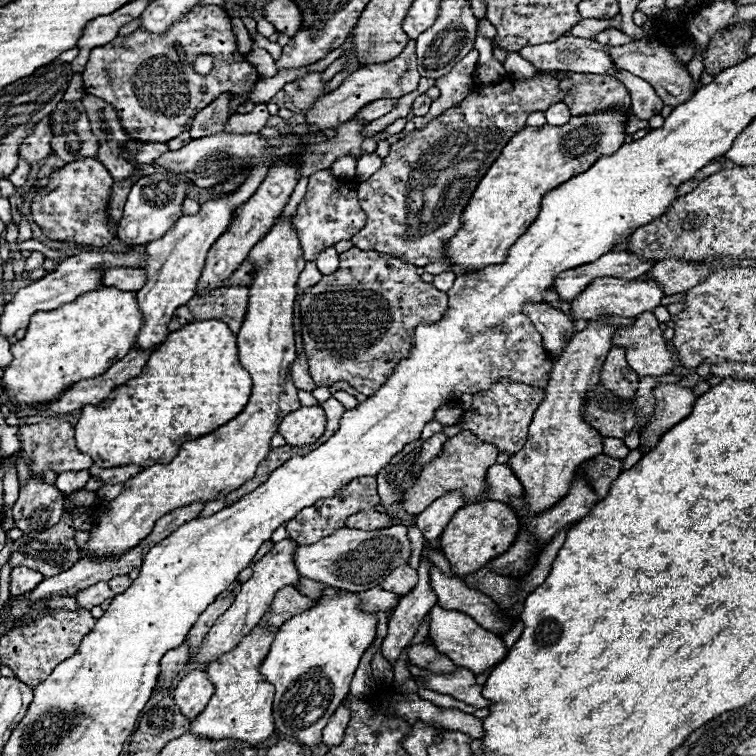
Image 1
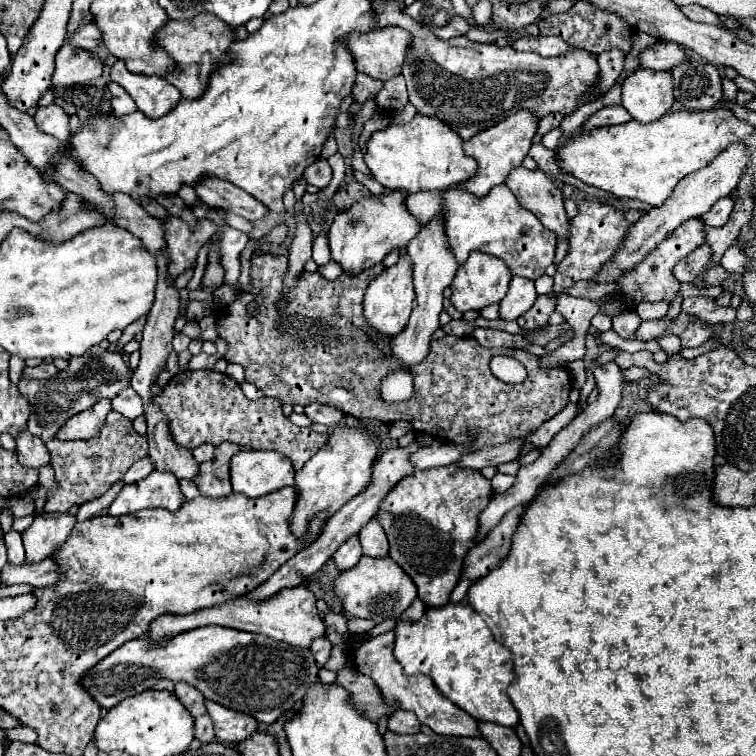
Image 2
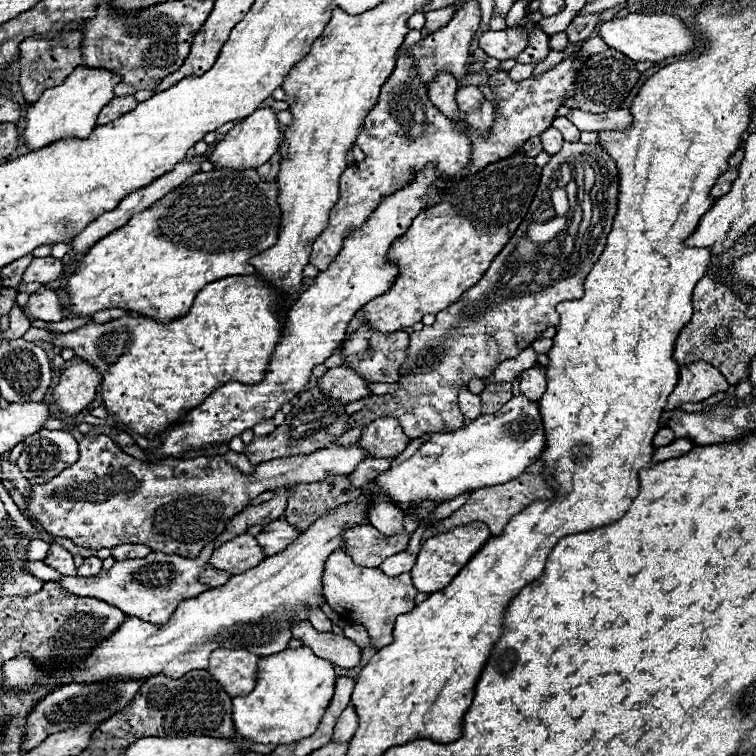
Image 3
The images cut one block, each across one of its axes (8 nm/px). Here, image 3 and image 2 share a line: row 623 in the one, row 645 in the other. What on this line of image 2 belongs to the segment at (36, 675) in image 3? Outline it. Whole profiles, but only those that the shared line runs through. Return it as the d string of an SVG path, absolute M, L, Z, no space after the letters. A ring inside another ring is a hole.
M206 626L206 628L196 628L188 630L186 634L178 634L172 638L164 648L150 648L148 642L142 638L134 638L114 650L108 658L104 658L100 664L96 664L82 680L82 686L96 698L96 702L104 708L112 708L118 702L122 702L128 696L134 696L142 690L148 690L154 686L154 676L156 678L170 678L174 682L188 682L196 686L208 700L218 702L224 708L238 710L244 714L254 716L262 724L272 724L276 722L286 710L296 710L302 704L302 698L310 686L320 682L318 678L318 666L316 660L312 658L310 650L296 648L292 644L272 640L268 636L252 634L252 632L242 632L234 628L222 628L222 626Z

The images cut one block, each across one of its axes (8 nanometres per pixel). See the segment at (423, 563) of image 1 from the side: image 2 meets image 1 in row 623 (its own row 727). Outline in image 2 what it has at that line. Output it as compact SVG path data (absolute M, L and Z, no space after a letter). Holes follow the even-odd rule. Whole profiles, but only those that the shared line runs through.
M396 710L390 720L388 720L388 728L396 734L418 734L420 732L420 720L416 718L416 714L412 712L406 712L406 710Z

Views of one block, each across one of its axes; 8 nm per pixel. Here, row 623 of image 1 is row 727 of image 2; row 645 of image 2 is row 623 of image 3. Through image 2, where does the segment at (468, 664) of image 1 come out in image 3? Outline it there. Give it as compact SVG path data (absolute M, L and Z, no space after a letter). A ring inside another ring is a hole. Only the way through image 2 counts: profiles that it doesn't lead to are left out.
M334 550L326 558L324 574L322 574L322 592L334 612L338 612L346 620L364 624L368 628L376 650L392 642L392 626L396 616L414 610L416 606L414 598L418 594L410 574L402 574L400 578L388 578L378 568L356 566L344 550Z

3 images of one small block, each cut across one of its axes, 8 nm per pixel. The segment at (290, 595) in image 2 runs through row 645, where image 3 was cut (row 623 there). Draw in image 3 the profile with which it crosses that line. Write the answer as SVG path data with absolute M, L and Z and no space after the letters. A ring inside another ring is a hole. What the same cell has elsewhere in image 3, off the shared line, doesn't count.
M206 548L196 560L188 560L176 554L164 554L164 552L150 552L144 558L130 558L130 560L118 560L112 568L102 570L96 576L84 578L84 576L62 576L58 584L74 594L74 596L90 596L104 600L112 606L118 606L128 616L136 616L138 620L152 622L152 624L164 624L174 614L176 606L188 598L196 598L198 594L210 590L208 584L202 584L198 578L206 570L210 558L210 548ZM308 620L292 622L292 638L302 640L302 646L312 648L312 652L340 668L352 668L360 662L360 648L346 636L336 636L332 632L318 632Z

